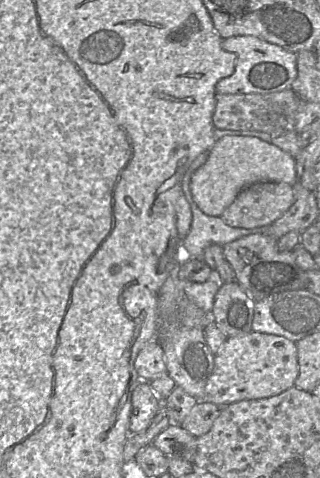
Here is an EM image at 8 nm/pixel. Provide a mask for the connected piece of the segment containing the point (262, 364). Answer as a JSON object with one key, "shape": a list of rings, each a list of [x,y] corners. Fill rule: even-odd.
{"shape":[[[255,331],[228,337],[218,353],[214,355],[214,367],[206,384],[204,400],[221,407],[242,400],[273,397],[293,387],[298,375],[299,367],[296,343],[285,337]]]}

